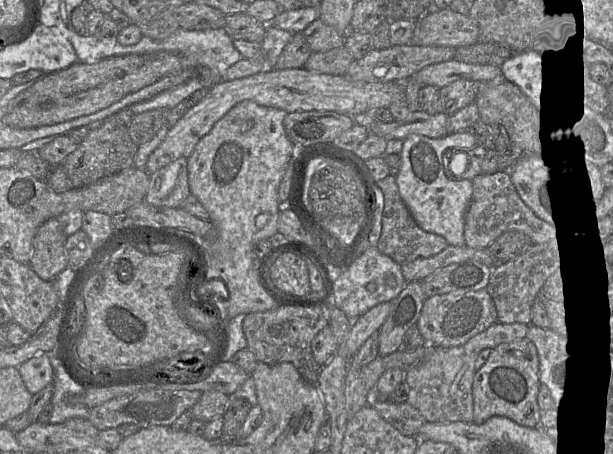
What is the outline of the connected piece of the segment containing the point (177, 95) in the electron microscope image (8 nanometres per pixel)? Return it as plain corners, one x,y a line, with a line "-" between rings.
196,71
196,75
187,82
173,89
161,92
149,100
135,103
131,105
129,109
135,115
157,108
171,110
192,93
202,88
204,88
203,83
199,80
199,76

